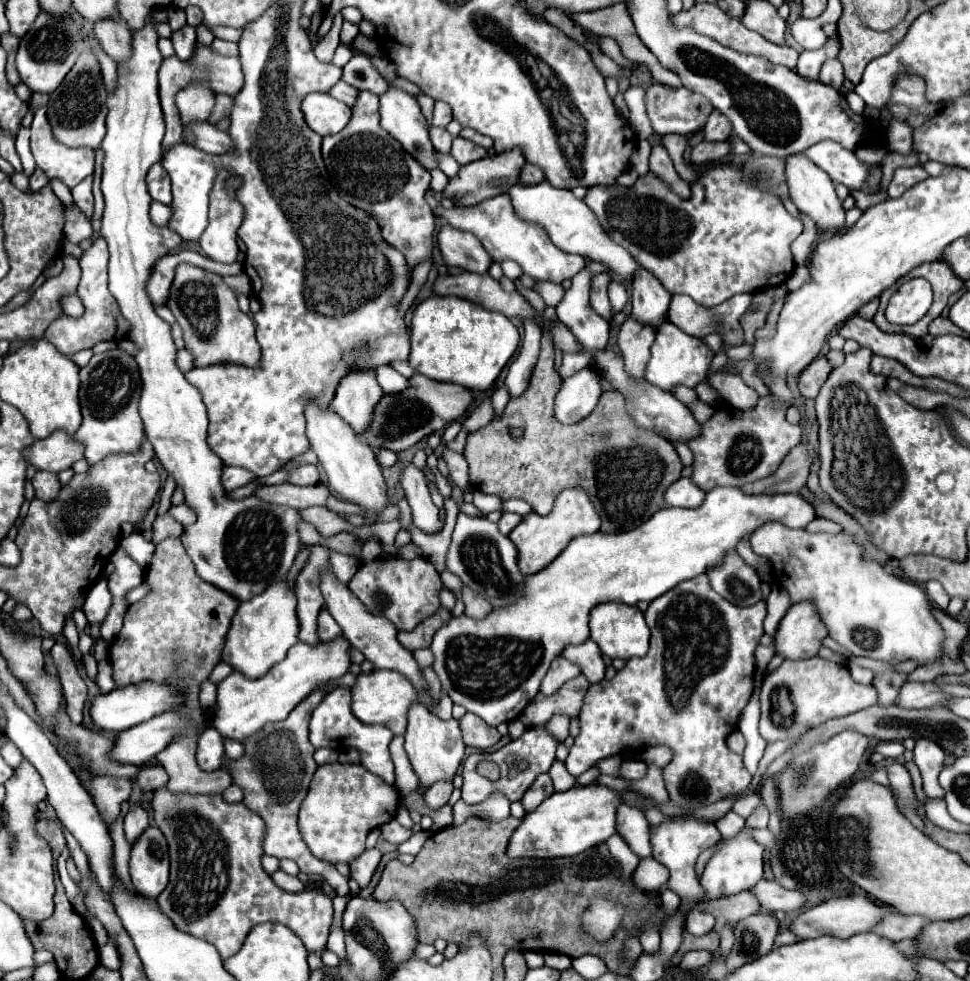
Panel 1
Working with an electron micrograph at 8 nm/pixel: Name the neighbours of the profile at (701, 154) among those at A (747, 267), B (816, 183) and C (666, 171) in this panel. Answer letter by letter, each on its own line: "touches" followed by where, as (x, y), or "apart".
A: touches (711, 164)
B: apart
C: apart

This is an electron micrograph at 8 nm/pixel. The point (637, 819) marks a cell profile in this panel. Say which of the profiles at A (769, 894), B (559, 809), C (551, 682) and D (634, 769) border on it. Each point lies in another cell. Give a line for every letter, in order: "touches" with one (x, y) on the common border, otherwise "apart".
A: apart
B: touches (615, 818)
C: apart
D: apart

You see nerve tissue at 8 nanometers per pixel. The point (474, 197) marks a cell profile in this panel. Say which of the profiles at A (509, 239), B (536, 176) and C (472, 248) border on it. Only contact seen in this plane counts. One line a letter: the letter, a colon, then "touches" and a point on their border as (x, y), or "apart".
A: touches (482, 200)
B: touches (519, 172)
C: apart

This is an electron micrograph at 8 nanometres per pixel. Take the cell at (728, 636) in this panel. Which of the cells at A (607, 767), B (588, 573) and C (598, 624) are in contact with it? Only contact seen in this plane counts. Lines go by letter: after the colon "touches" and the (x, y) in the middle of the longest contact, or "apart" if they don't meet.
A: touches (608, 757)
B: touches (676, 586)
C: touches (648, 640)

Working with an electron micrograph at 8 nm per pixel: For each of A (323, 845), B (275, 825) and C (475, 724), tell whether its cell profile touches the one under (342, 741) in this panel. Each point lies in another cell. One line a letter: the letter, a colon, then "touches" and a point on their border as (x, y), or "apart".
A: touches (376, 774)
B: touches (309, 721)
C: apart

